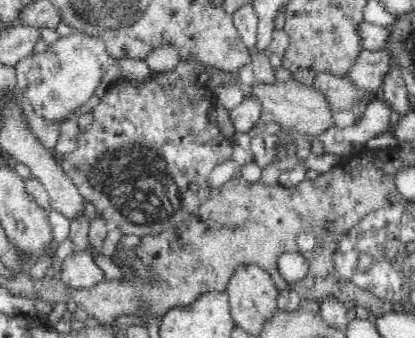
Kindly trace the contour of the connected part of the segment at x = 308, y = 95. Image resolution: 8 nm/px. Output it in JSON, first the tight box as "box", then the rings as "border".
{"box":[250,80,334,137],"border":[[[294,80],[274,81],[272,83],[254,81],[251,86],[250,97],[256,98],[262,106],[257,131],[261,131],[268,123],[276,123],[284,130],[297,130],[299,133],[309,137],[318,137],[326,129],[332,127],[334,115],[328,106],[330,103],[324,98],[324,93],[318,92],[312,86],[304,85]]]}

